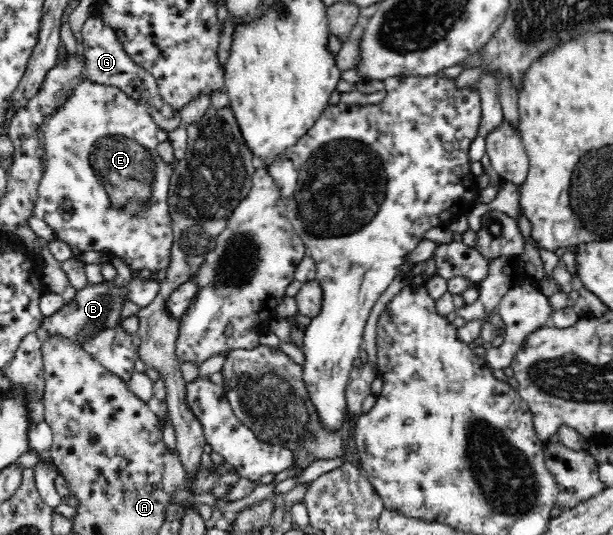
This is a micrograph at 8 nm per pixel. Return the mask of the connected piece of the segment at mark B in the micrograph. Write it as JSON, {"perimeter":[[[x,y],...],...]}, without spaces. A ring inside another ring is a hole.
{"perimeter":[[[103,279],[103,283],[97,283],[97,285],[90,281],[87,282],[81,290],[77,291],[77,295],[69,304],[44,319],[39,333],[37,333],[37,340],[45,343],[49,339],[61,337],[82,348],[95,333],[105,331],[105,329],[115,329],[117,325],[120,325],[125,301],[131,300],[129,300],[129,290],[126,285],[117,286],[113,281],[114,279]]]}

